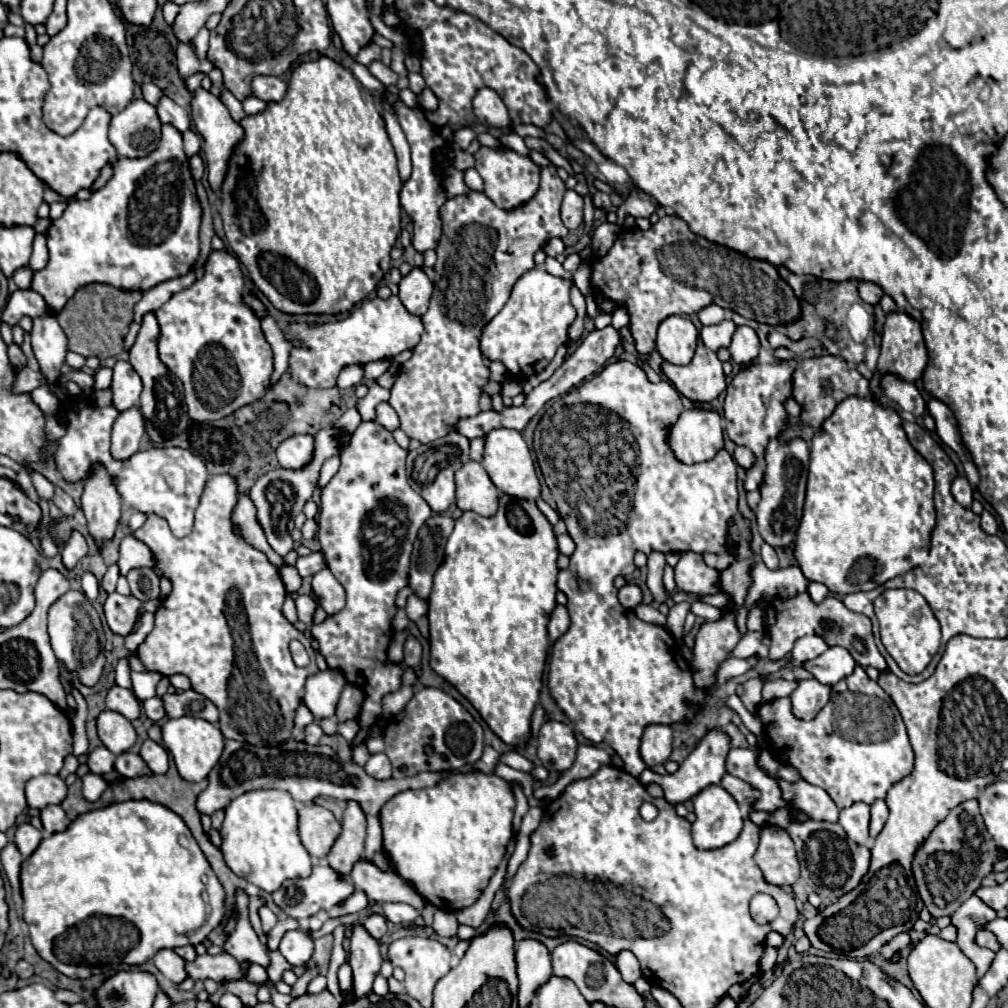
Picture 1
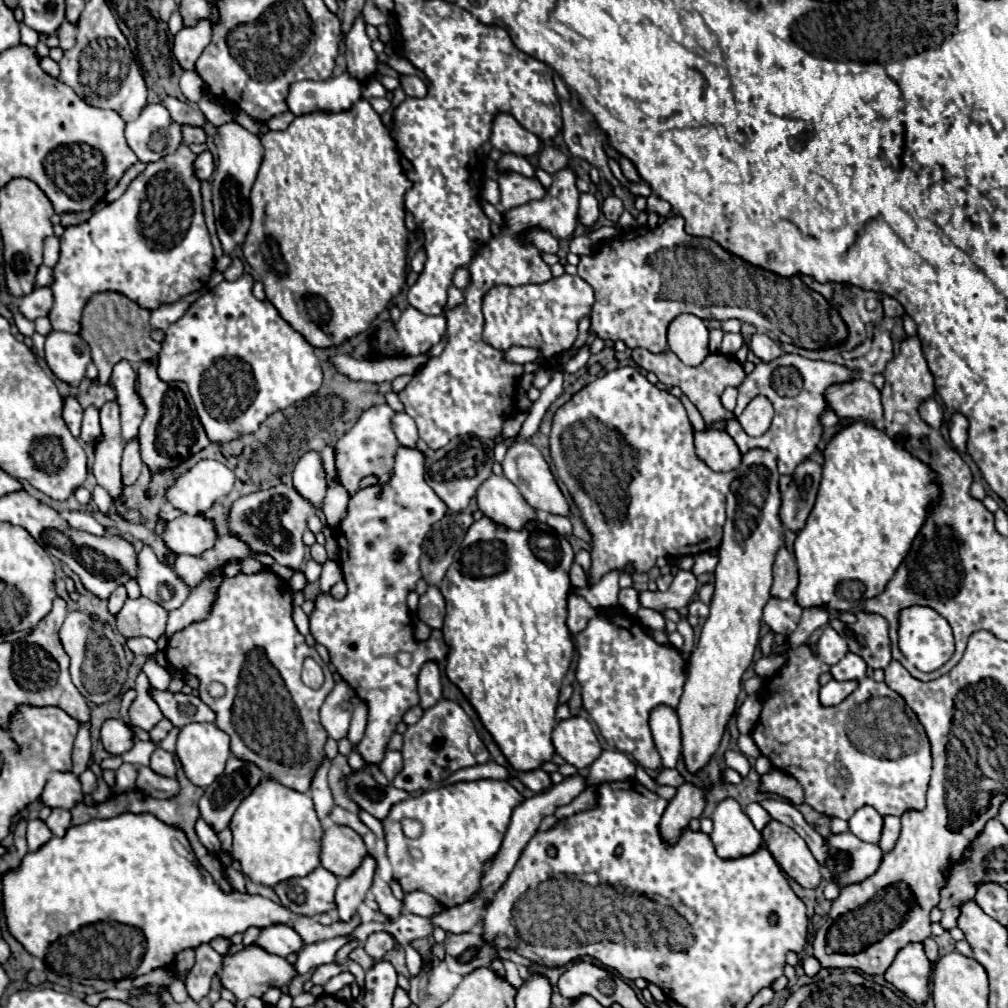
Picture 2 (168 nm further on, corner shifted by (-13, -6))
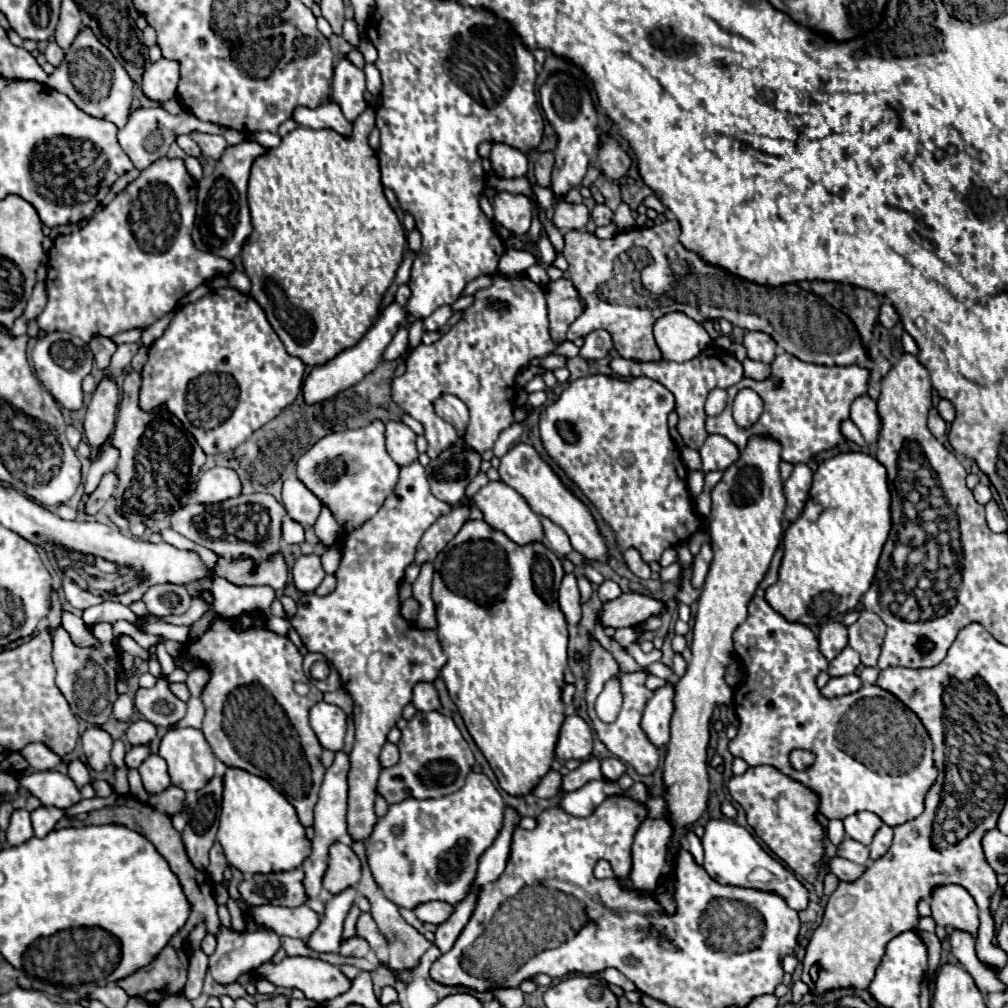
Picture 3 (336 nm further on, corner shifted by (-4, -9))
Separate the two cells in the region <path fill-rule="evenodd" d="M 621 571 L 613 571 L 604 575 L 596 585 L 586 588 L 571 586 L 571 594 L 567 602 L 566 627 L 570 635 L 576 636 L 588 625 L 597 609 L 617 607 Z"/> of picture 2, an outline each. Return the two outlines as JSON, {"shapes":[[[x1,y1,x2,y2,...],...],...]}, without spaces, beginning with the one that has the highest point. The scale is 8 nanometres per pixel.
{"shapes":[[[613,571,604,575,596,585,586,588,571,586,573,594,580,596,588,601,588,604,595,607,595,609,612,608,618,605,618,595,620,586,618,586,619,576,621,571]],[[571,592,567,602,567,620,566,627,570,635,576,636,588,625,588,621,595,616,597,609,588,604,588,601]]]}

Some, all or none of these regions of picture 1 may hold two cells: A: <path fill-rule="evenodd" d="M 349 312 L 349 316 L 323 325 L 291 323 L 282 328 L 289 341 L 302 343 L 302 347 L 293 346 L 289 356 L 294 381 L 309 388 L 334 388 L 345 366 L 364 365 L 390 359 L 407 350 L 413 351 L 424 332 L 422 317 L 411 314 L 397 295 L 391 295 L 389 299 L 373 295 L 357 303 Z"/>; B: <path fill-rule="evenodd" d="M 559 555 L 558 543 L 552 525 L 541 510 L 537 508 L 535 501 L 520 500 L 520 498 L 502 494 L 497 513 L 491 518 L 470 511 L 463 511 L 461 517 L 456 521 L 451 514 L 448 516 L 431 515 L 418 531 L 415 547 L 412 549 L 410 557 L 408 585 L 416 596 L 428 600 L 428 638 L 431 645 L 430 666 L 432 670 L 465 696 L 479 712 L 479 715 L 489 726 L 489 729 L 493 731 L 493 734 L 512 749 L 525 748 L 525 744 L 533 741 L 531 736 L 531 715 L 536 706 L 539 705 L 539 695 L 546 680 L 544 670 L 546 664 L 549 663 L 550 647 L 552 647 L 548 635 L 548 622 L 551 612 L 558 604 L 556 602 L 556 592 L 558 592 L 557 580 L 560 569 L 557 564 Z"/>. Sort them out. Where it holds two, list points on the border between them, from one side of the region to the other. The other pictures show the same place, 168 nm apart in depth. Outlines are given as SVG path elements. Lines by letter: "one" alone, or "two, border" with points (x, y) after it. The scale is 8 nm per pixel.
A: one
B: two, border (456, 521), (452, 532), (446, 539), (443, 559), (434, 571), (428, 599)

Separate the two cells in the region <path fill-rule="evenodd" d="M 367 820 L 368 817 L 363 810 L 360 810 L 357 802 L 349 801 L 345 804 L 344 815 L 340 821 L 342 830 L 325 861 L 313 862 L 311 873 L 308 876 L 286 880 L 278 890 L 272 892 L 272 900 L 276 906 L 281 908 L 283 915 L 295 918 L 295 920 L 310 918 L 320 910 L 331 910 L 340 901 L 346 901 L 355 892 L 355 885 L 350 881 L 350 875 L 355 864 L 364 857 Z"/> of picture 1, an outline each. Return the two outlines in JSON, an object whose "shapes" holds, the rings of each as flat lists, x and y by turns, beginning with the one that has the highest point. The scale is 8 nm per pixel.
{"shapes":[[[349,801,345,804,340,821,342,830,324,861,343,880,350,881,355,864,364,857,367,820,368,817,360,810,357,802]],[[324,861,313,862,311,873,305,878,292,878,281,884,278,890,272,892,272,900,281,908,283,915,301,920,310,918,315,912,328,911,340,903,346,901,355,892,352,881,343,880,334,872,328,863]]]}

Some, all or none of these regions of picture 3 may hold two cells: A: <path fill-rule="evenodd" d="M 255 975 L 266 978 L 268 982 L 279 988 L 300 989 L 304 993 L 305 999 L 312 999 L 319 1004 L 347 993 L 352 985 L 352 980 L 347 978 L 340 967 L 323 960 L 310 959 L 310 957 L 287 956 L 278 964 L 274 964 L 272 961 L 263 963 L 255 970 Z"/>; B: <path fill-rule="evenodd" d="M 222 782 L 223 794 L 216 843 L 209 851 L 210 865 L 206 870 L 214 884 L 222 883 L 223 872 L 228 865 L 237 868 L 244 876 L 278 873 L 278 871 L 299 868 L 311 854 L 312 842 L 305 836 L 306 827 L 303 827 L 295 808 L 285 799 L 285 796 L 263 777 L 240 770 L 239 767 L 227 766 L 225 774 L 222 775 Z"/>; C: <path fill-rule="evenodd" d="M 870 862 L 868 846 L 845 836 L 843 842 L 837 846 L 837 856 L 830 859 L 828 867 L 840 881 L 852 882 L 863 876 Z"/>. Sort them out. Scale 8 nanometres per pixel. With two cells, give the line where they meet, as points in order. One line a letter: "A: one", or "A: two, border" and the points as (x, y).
A: one
B: two, border (216, 842), (220, 844), (224, 857), (229, 864)
C: two, border (837, 856), (852, 861), (866, 865)

